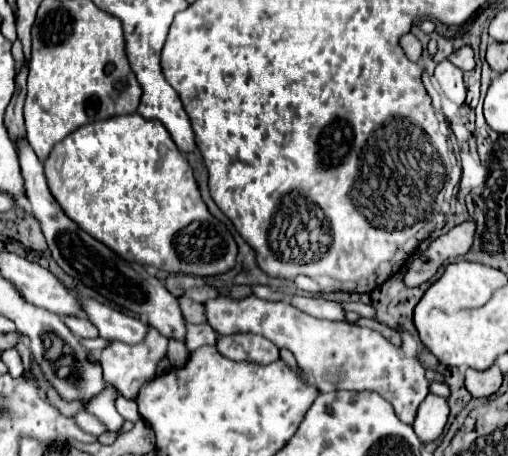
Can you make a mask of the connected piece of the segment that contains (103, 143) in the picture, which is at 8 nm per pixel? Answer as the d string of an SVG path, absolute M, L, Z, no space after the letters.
M140 114L114 116L102 122L84 124L56 144L44 162L44 174L50 192L62 210L90 236L118 252L128 262L150 264L166 272L194 276L216 276L236 266L238 246L228 228L210 214L204 204L192 166L172 142L168 130L158 120L146 120Z

